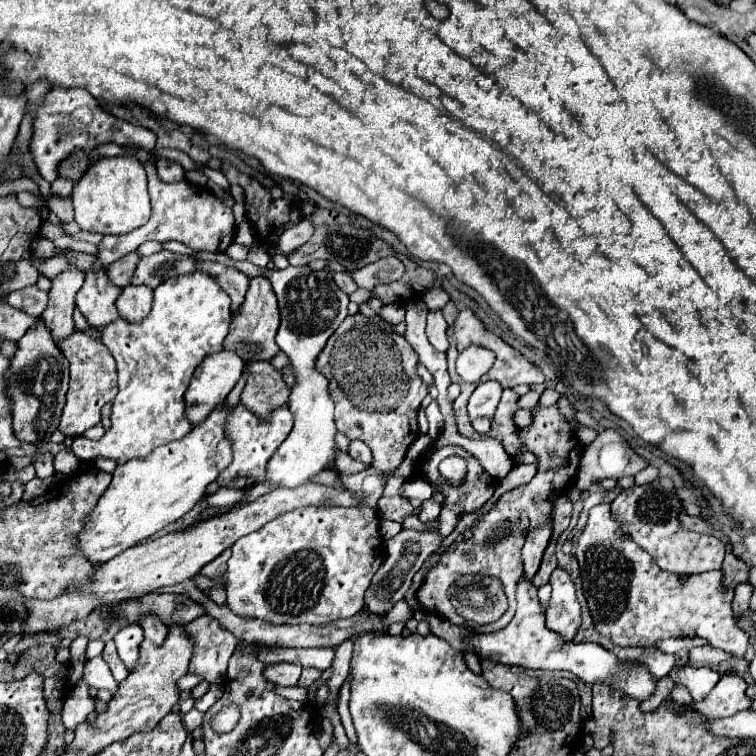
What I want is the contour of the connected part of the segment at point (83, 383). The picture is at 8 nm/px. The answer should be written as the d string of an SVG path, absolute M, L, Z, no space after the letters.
M73 331L71 337L65 337L57 343L67 361L71 363L71 383L67 391L67 403L63 407L59 431L67 437L79 437L89 427L97 425L101 421L101 407L105 403L111 403L117 395L117 373L115 373L115 361L111 357L111 351L95 337Z

